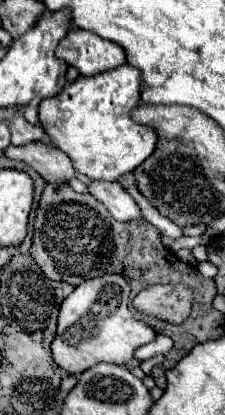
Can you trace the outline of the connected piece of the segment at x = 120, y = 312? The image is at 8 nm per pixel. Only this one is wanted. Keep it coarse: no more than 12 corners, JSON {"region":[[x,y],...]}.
{"region":[[121,273],[75,287],[53,359],[79,375],[125,365],[157,331],[129,311]]}

